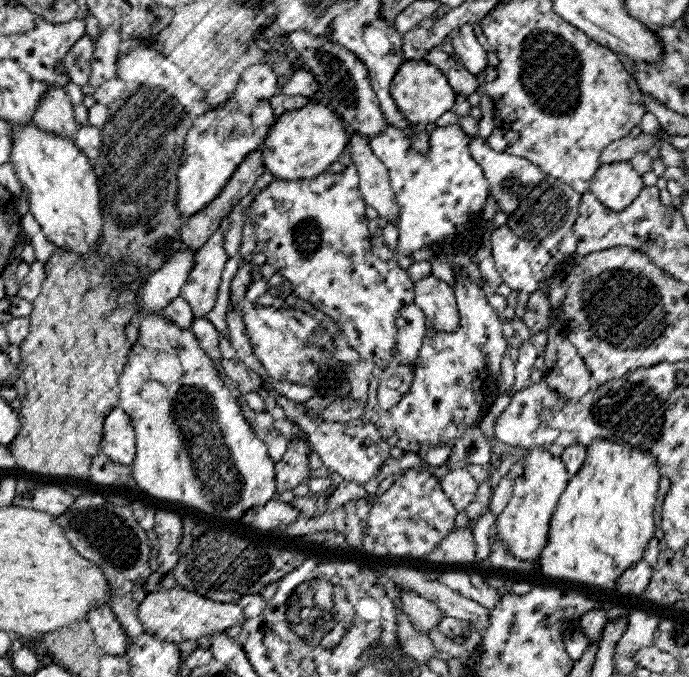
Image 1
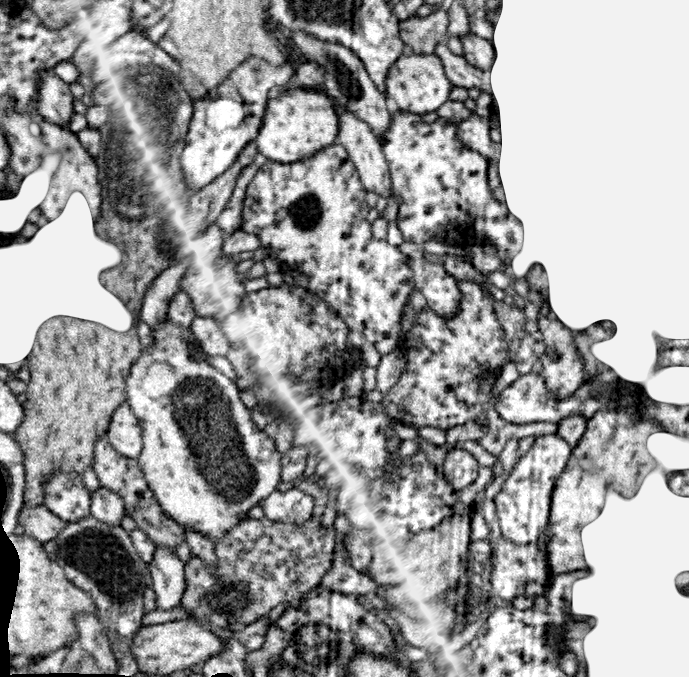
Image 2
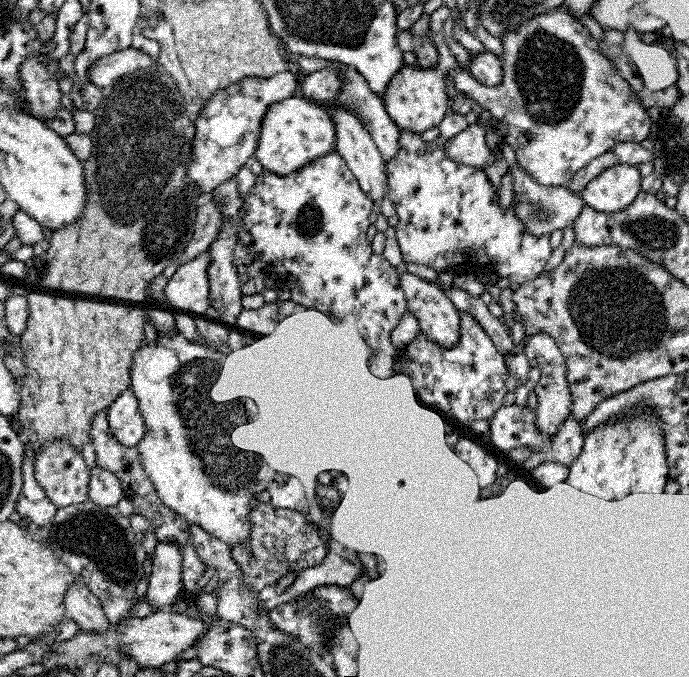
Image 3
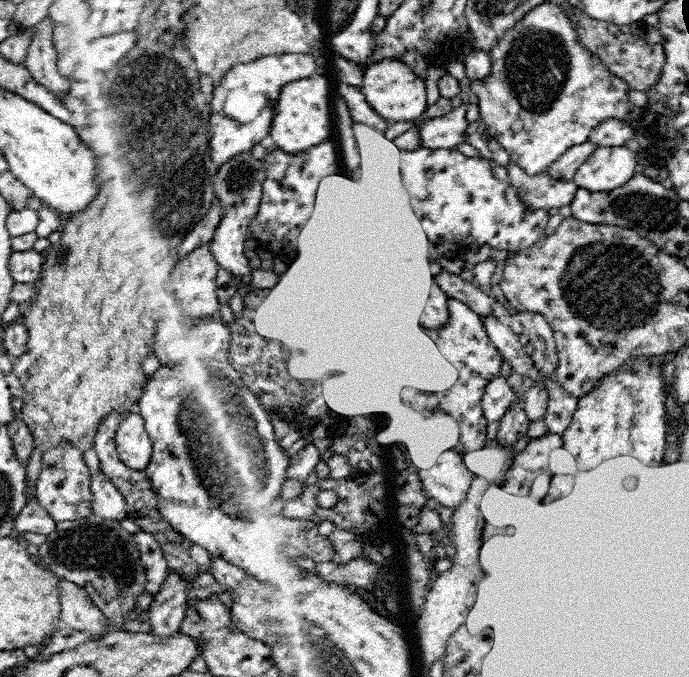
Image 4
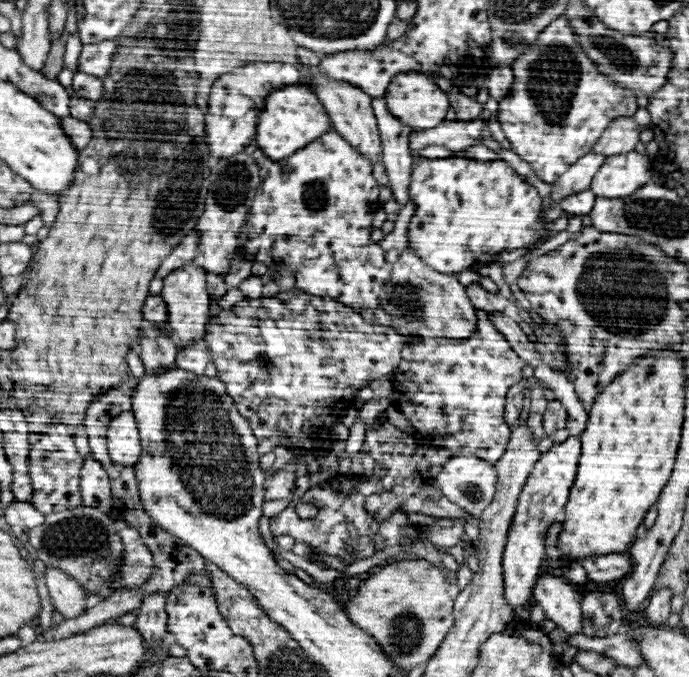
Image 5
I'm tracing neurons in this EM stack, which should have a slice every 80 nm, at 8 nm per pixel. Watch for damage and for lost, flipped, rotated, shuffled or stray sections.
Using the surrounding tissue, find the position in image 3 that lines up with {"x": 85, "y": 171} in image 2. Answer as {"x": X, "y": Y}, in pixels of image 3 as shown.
{"x": 76, "y": 178}

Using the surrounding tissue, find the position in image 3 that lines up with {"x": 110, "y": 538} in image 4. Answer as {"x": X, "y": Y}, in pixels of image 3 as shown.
{"x": 105, "y": 522}

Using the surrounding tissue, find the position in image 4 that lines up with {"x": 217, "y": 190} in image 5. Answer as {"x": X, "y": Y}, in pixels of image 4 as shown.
{"x": 225, "y": 181}

